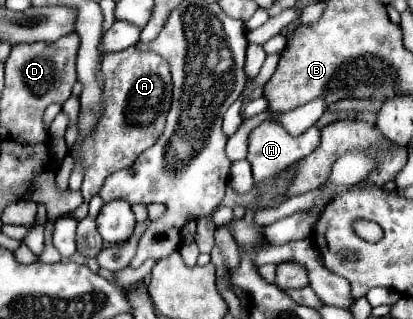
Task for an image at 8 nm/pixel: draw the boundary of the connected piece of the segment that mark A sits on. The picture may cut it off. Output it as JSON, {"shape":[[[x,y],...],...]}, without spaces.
{"shape":[[[126,48],[120,52],[104,54],[102,58],[102,72],[104,72],[104,108],[100,122],[88,138],[90,142],[82,142],[76,150],[64,158],[56,172],[58,188],[66,188],[66,182],[74,170],[76,160],[80,158],[84,164],[84,182],[82,182],[82,196],[84,202],[90,202],[104,184],[108,174],[116,170],[128,168],[134,160],[154,146],[154,142],[164,132],[166,114],[170,110],[172,98],[172,80],[170,80],[170,66],[158,54],[140,54],[136,48]]]}

